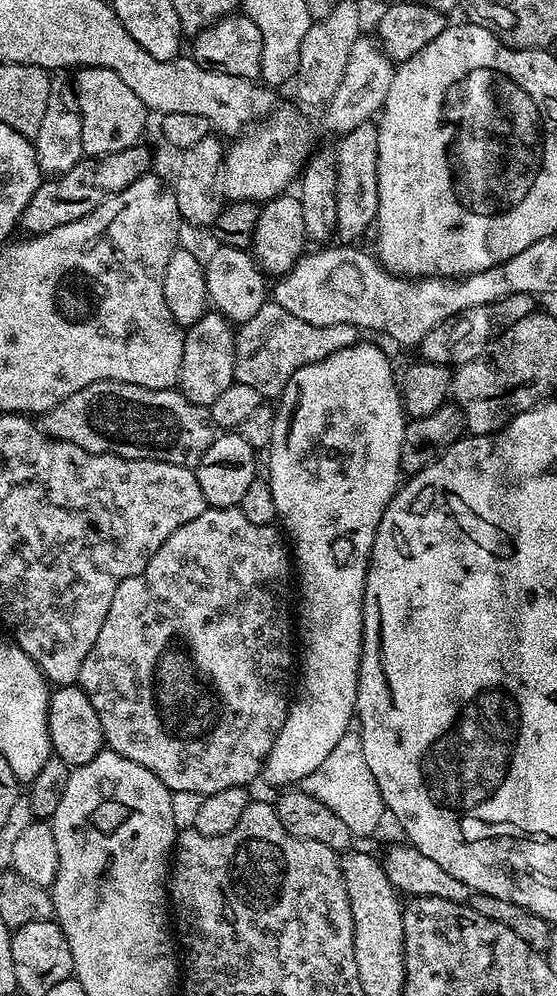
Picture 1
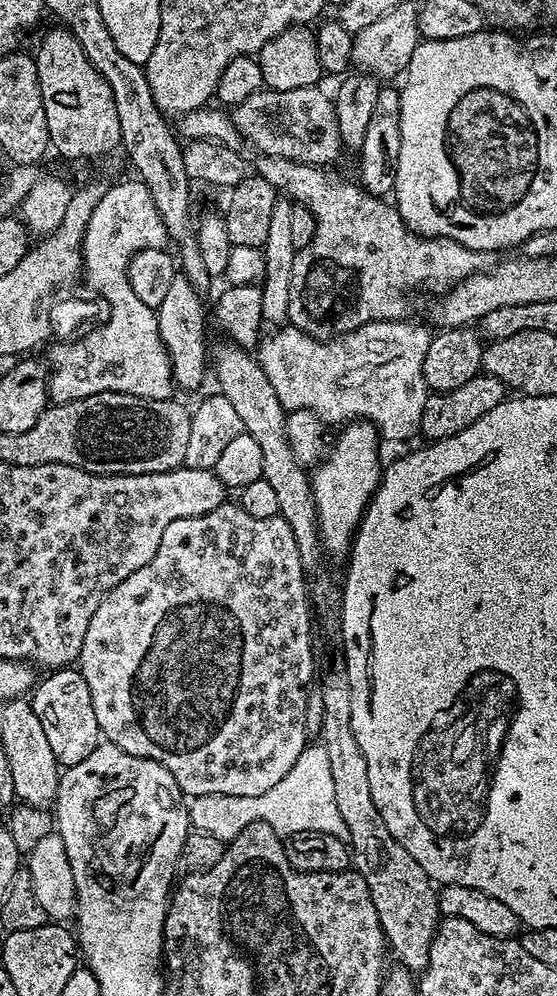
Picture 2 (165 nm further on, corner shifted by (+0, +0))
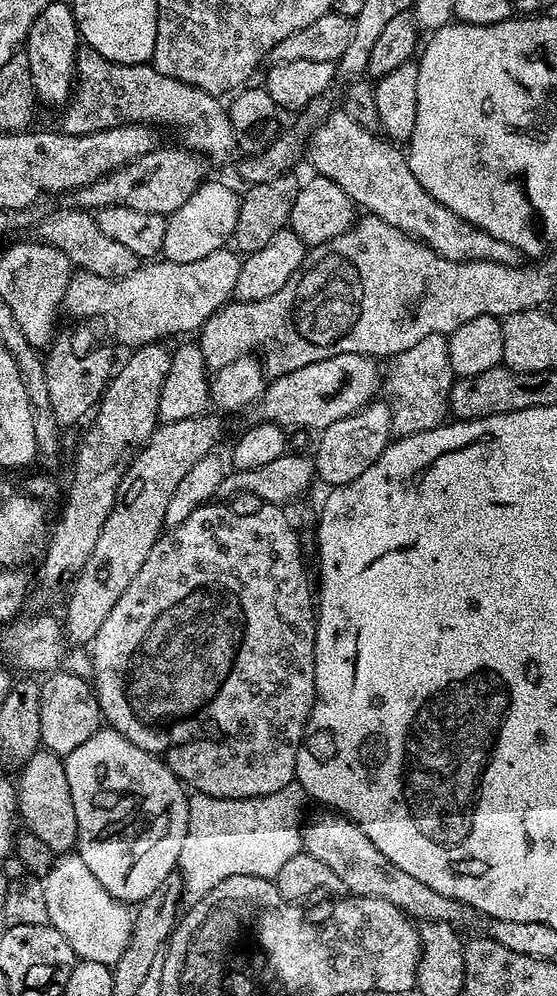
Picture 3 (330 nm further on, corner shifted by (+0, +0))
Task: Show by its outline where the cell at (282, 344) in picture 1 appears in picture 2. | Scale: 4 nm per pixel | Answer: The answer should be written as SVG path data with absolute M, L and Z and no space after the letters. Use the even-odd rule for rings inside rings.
M407 319L375 320L339 338L325 340L308 336L291 326L280 326L273 331L276 332L273 336L265 335L261 339L258 363L266 378L270 378L270 386L274 386L274 394L278 394L278 402L285 413L310 410L328 422L359 418L370 421L385 441L408 440L420 432L422 410L430 395L422 374L422 364L426 362L426 350L433 337L431 331L408 323Z

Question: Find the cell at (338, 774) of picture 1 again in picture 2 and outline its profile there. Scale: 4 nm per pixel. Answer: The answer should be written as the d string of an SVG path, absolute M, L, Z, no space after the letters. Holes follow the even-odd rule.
M309 743L298 754L298 762L290 766L290 774L277 782L266 794L254 798L241 796L194 796L187 801L191 827L214 838L230 842L246 826L261 820L287 838L302 830L318 830L322 834L334 834L334 838L345 842L350 838L342 814L338 814L338 802L334 802L334 777L330 775L330 758L323 743Z

